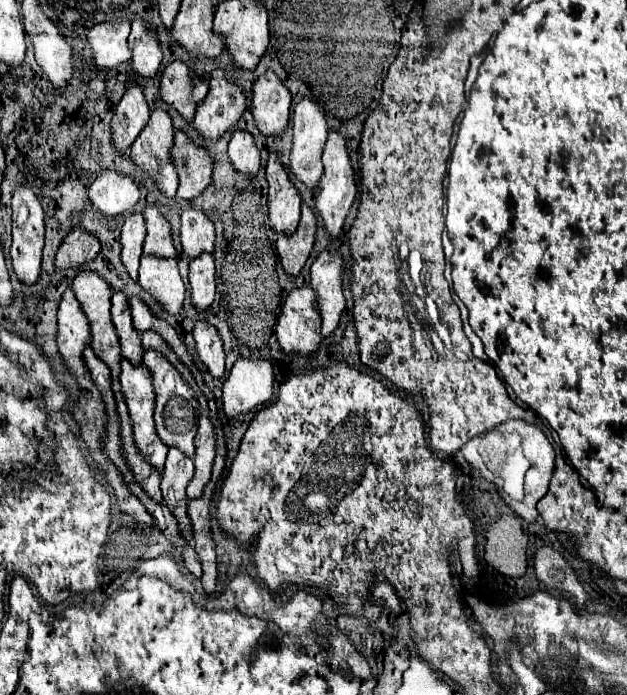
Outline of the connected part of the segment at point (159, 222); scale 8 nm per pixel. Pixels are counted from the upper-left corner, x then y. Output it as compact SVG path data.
M148 206L144 210L146 220L146 238L144 238L144 254L158 258L176 258L176 250L170 236L170 224L160 214L156 206Z

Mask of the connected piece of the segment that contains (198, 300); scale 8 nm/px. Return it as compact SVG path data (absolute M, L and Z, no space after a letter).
M212 254L190 260L190 290L192 290L194 308L198 308L200 312L206 312L212 306L214 294L216 294Z

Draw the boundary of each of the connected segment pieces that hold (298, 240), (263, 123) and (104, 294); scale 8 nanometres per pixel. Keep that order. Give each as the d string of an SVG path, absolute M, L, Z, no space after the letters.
M302 204L302 218L294 236L278 236L276 240L280 264L290 278L296 278L302 272L304 262L312 252L314 234L316 234L316 218L312 210L306 204Z
M268 70L254 82L252 88L252 116L264 136L282 134L288 126L292 96L280 78Z
M78 272L74 282L72 282L72 290L76 300L80 302L82 312L86 314L88 322L90 322L90 348L94 350L94 354L110 368L110 378L112 378L112 392L120 392L120 352L118 352L118 336L114 332L114 326L110 324L110 296L112 290L106 284L106 280L102 280L96 272Z

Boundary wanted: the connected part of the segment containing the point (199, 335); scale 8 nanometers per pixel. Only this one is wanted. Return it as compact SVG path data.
M196 322L194 340L196 340L198 356L206 366L206 370L214 378L220 378L224 374L224 350L222 350L222 340L216 328L212 328L206 322Z

